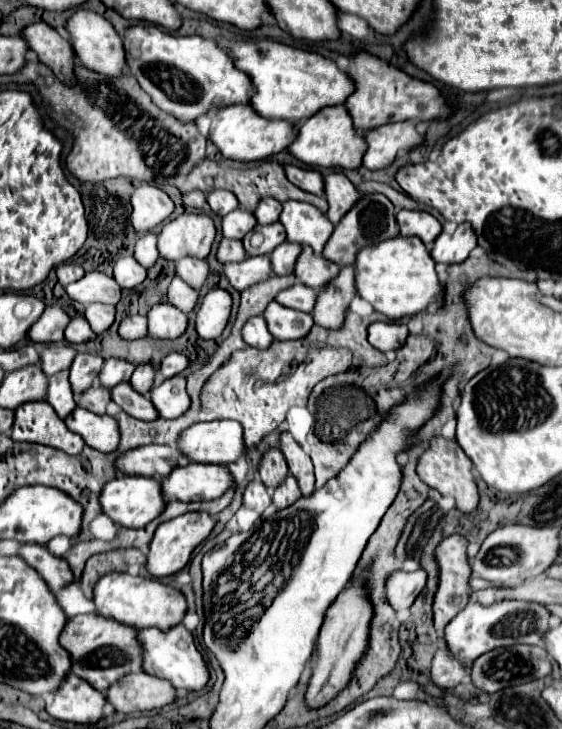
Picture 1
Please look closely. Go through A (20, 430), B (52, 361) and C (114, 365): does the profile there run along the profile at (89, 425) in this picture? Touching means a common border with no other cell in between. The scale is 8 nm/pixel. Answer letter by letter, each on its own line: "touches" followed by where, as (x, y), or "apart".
A: touches (73, 431)
B: apart
C: apart

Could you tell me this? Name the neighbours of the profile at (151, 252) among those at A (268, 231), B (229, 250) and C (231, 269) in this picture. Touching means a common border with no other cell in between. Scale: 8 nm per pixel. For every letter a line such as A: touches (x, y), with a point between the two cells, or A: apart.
A: apart
B: apart
C: apart

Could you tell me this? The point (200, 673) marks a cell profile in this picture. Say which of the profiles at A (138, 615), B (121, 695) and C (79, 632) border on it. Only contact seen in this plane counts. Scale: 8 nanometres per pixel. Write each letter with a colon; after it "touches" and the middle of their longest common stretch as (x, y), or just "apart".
A: touches (157, 627)
B: touches (162, 678)
C: touches (140, 649)

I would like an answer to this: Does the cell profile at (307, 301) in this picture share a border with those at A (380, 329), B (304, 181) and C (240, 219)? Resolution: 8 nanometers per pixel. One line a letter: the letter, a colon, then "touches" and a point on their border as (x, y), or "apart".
A: apart
B: apart
C: apart

